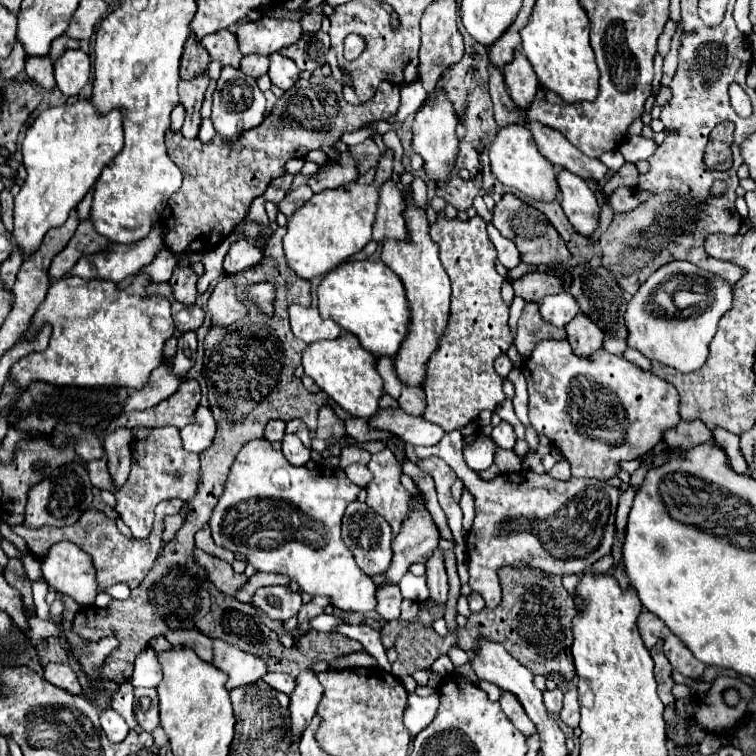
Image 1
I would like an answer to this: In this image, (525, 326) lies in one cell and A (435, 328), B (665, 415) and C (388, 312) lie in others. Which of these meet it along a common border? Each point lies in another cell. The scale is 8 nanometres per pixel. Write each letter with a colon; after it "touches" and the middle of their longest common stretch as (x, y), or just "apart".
A: apart
B: touches (542, 340)
C: apart

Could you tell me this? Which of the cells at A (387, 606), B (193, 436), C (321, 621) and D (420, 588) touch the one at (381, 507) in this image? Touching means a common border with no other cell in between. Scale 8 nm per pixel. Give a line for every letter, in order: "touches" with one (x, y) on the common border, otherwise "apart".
A: apart
B: apart
C: apart
D: apart

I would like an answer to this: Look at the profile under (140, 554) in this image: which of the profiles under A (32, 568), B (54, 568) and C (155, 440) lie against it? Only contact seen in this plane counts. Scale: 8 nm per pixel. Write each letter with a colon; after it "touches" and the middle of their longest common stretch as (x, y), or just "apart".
A: touches (35, 557)
B: touches (79, 548)
C: touches (154, 515)

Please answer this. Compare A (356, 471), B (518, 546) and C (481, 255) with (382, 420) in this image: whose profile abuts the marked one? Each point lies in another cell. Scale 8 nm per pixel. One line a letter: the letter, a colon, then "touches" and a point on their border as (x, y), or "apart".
A: apart
B: touches (431, 445)
C: touches (433, 422)

